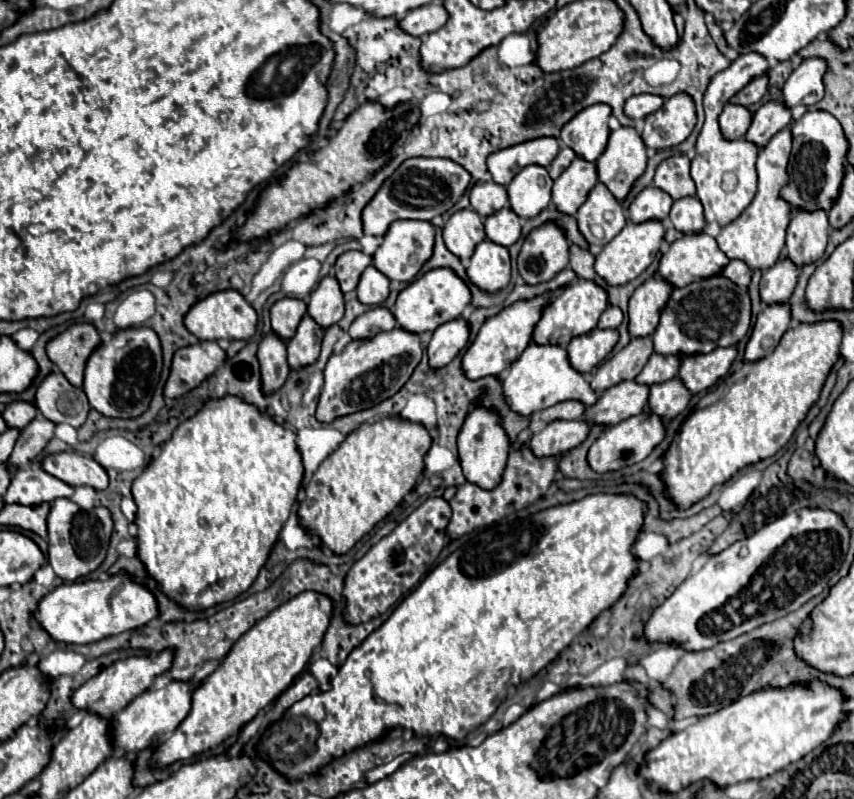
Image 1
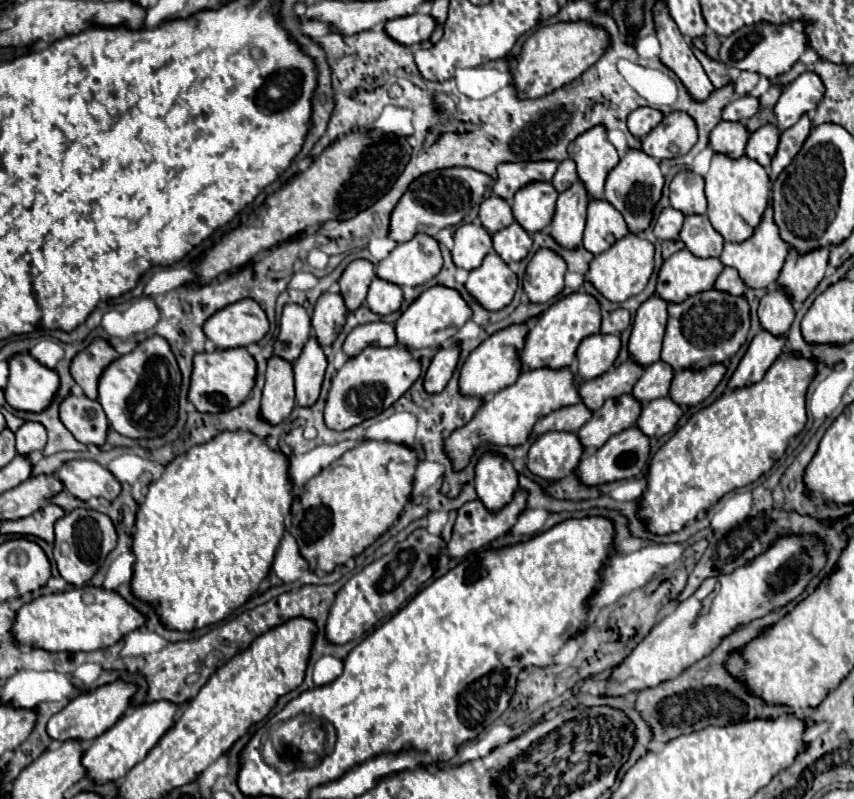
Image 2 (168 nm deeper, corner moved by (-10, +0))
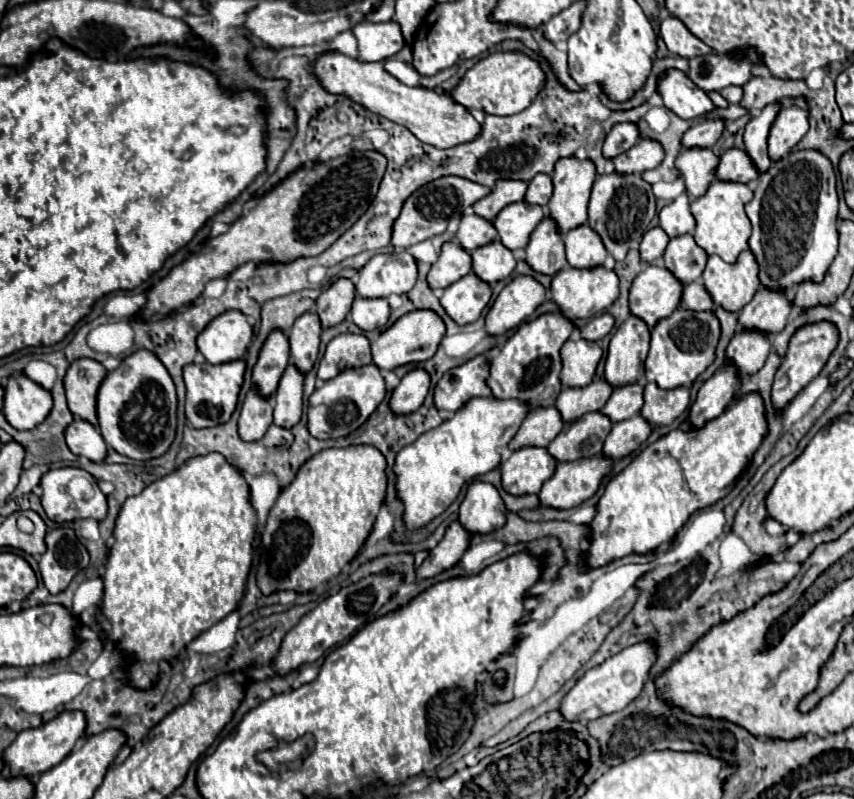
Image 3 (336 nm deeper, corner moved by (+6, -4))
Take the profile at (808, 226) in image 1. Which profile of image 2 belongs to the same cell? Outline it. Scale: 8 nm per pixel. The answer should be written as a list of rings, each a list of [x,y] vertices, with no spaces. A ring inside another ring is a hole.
[[[820,248],[804,256],[798,256],[798,252],[792,250],[776,280],[776,286],[786,290],[792,304],[804,302],[824,278],[826,268],[828,268],[828,248]]]

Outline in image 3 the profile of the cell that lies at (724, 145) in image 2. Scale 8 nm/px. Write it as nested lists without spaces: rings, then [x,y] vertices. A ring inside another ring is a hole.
[[[684,148],[676,158],[676,168],[686,180],[688,196],[698,198],[708,188],[708,182],[716,178],[720,158],[712,152],[712,148]]]

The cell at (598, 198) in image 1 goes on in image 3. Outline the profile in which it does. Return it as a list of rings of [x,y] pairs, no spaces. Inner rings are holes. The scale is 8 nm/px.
[[[582,224],[582,226],[566,232],[564,242],[566,242],[568,264],[574,268],[600,266],[600,264],[604,264],[604,260],[608,256],[602,238],[588,224]]]

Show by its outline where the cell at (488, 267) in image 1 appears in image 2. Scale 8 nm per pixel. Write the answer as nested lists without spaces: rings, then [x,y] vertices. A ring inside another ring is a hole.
[[[492,252],[484,258],[480,268],[470,272],[464,286],[484,310],[494,312],[502,310],[512,302],[514,292],[518,288],[518,278],[508,268],[508,264],[496,252]]]

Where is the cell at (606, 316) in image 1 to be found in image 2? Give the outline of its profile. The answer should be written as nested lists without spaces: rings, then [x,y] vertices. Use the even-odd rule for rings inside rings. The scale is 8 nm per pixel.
[[[618,308],[614,312],[604,312],[602,316],[602,334],[620,334],[630,324],[630,312],[624,308]]]

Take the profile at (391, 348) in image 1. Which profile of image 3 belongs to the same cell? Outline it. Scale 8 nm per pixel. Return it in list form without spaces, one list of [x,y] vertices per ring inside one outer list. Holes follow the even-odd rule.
[[[376,364],[348,368],[314,390],[308,402],[308,430],[314,438],[342,438],[362,426],[386,398],[386,382]]]

